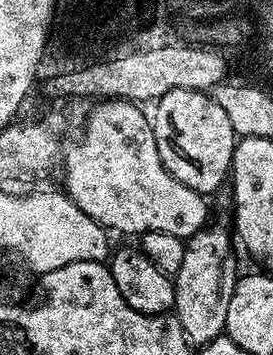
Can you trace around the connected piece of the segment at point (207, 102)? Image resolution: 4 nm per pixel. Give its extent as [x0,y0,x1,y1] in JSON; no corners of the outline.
[151,89,239,193]

